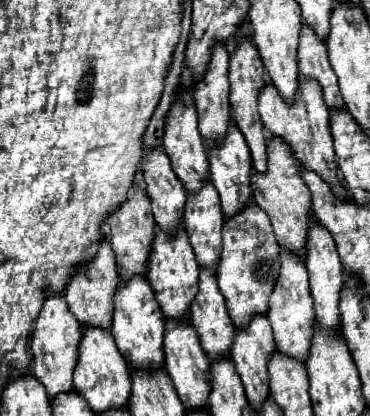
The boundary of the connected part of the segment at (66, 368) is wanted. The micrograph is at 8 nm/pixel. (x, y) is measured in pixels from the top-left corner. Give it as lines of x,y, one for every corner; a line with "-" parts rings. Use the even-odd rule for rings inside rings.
62,295
48,297
44,301
44,307
40,311
40,317
36,321
36,329
32,335
32,353
34,353
34,365
32,373
40,379
40,383
48,391
48,399
52,395
58,395
60,391
72,391
72,371
76,367
76,357
78,357
78,345
80,345
80,335
82,327
80,323
72,317
66,301

